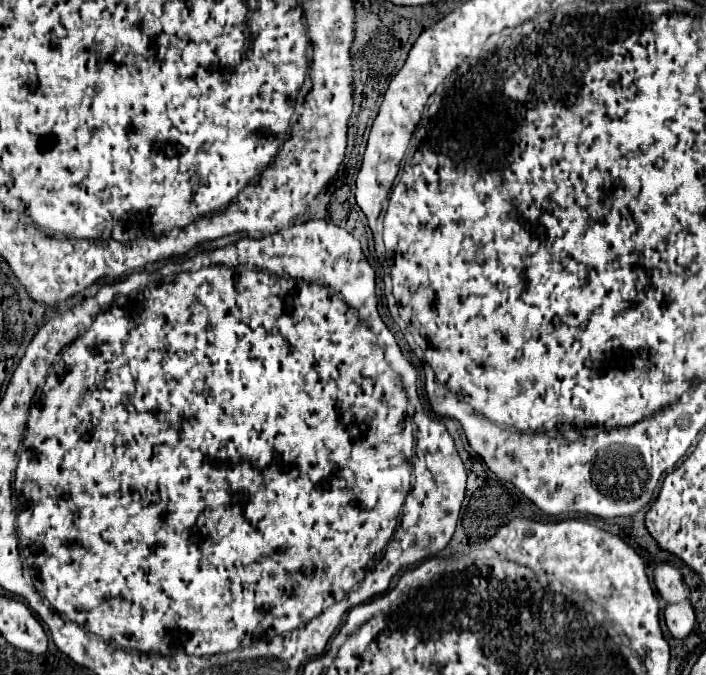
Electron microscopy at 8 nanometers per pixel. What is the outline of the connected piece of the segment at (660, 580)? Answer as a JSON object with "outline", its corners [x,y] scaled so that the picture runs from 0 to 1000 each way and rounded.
{"outline":[[[932,834],[926,840],[926,867],[943,893],[963,893],[977,887],[975,867],[969,864],[963,846],[949,834]]]}

